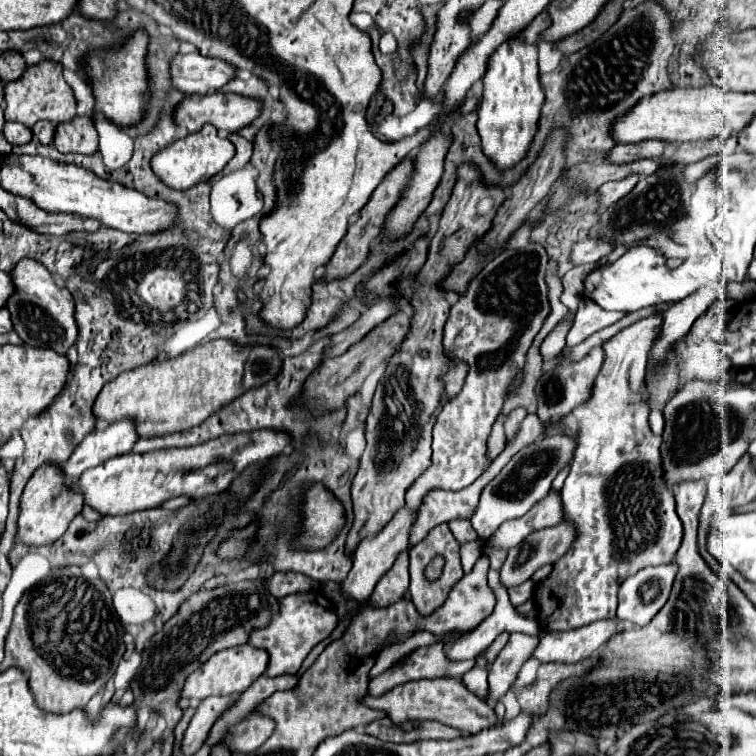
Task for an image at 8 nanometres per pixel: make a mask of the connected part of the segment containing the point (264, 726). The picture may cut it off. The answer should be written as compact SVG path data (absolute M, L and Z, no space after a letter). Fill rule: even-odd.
M254 712L254 714L248 714L236 726L232 726L222 738L222 742L228 744L230 750L254 752L258 746L266 742L266 738L270 738L272 730L274 730L274 720Z

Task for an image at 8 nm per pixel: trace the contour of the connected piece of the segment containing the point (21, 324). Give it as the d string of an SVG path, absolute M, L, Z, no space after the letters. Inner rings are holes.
M22 258L14 270L10 272L14 292L6 302L6 308L12 318L14 332L28 346L50 348L58 354L66 354L66 350L76 342L78 326L74 322L74 302L66 288L58 288L52 282L50 272L36 262L34 258Z

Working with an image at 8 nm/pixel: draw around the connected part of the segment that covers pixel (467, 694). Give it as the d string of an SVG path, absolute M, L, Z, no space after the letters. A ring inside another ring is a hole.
M443 676L406 682L406 684L392 688L390 692L386 692L380 698L366 696L366 698L362 698L362 702L368 708L384 710L394 724L404 724L408 720L438 720L446 726L452 726L452 728L458 728L458 730L464 730L470 734L476 734L476 730L480 730L482 726L498 724L492 706L486 702L482 704L482 700L464 686L462 678Z

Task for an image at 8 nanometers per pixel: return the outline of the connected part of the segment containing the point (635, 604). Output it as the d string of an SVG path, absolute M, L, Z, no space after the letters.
M660 564L628 576L618 590L618 618L646 626L666 604L678 564Z

